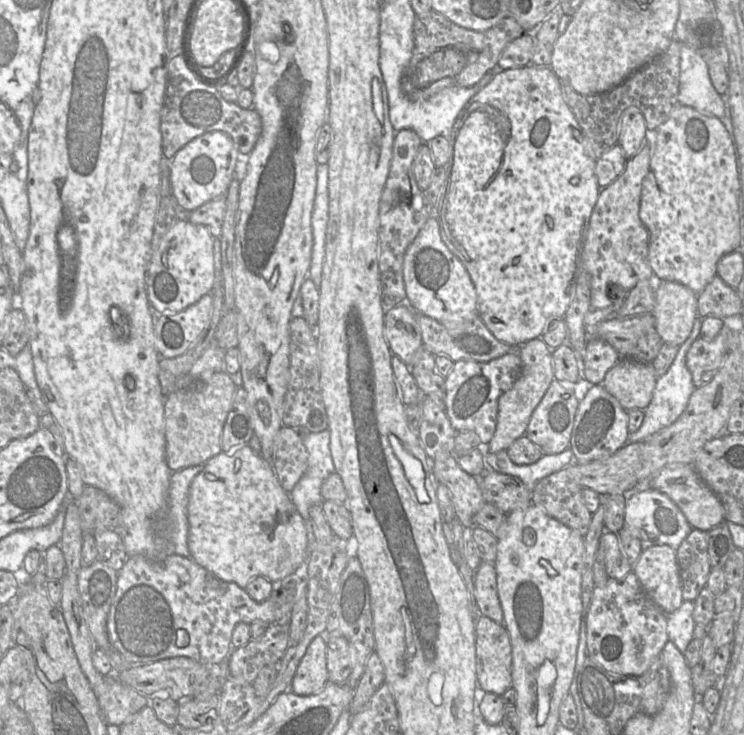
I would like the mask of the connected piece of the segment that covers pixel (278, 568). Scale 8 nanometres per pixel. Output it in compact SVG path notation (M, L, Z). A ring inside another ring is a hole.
M248 445L238 447L229 453L221 451L203 465L202 471L194 477L190 485L188 524L189 531L187 544L190 558L218 579L225 582L234 582L244 589L249 582L257 576L263 576L273 584L282 583L284 582L284 579L291 579L292 575L298 575L302 571L304 564L307 563L309 555L307 521L296 509L290 494L281 486L271 463L264 459L260 454L255 453Z

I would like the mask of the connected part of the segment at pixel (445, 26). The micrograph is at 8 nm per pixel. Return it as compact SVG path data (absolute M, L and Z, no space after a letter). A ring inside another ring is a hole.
M435 11L415 15L414 49L403 76L403 92L412 100L425 100L445 88L473 86L486 73L498 68L503 50L524 33L524 29L511 16L504 17L488 30L474 31L452 23Z

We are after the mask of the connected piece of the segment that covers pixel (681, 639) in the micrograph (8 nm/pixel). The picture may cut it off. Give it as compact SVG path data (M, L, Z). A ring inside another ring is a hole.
M684 600L674 612L667 614L669 640L684 653L694 639L696 622L693 618L694 601Z

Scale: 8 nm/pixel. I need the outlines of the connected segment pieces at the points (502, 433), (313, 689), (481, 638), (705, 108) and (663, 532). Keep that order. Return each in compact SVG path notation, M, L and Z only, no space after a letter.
M541 338L527 341L518 347L517 353L521 360L521 372L512 388L498 399L496 430L488 445L483 446L485 451L490 453L507 450L516 439L526 434L534 409L540 403L554 379L552 350Z
M318 635L309 644L297 667L291 691L299 696L308 696L320 692L327 682L326 636Z
M477 616L476 673L478 686L502 696L512 688L512 644L503 624L487 616Z
M685 45L680 49L678 103L718 119L725 116L725 106L728 107L727 95L719 95L710 81L707 63Z
M654 488L637 490L628 497L625 527L641 541L643 549L654 545L669 545L676 551L693 529L680 508L666 494Z

